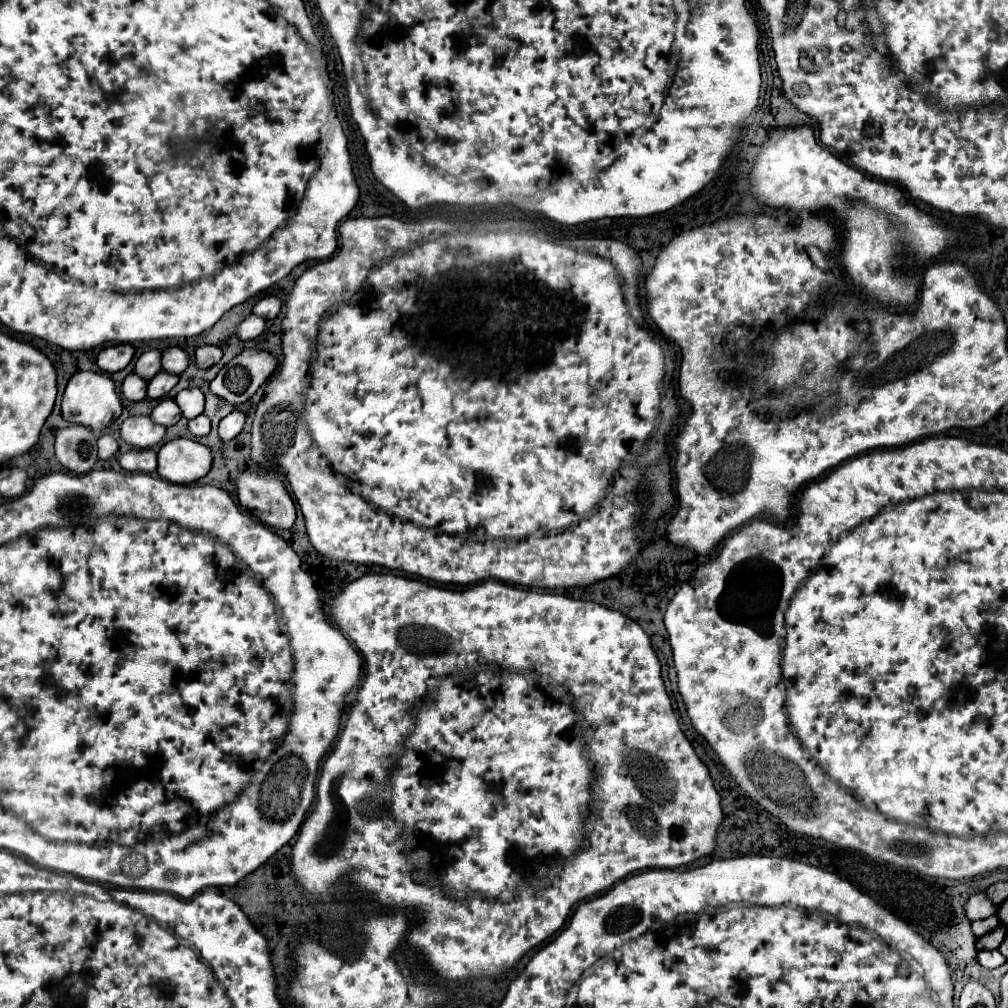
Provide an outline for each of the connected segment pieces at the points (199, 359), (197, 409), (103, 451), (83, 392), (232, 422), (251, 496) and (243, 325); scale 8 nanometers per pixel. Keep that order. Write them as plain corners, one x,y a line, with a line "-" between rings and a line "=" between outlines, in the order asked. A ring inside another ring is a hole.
200,346
196,348
196,366
198,368
210,368
218,364
222,358
222,350
218,346
=
186,388
186,390
178,392
178,396
174,400
180,406
182,416
188,420
192,420
204,412
204,394
196,388
=
108,434
100,436
100,440
98,440
98,458
100,460
108,460
116,452
118,452
118,442
112,436
108,436
=
76,372
62,396
62,418
72,424
86,426
90,430
104,430
112,420
116,420
122,412
120,398
116,394
114,382
102,372
=
240,410
230,412
226,418
222,418
220,426
218,426
218,434
222,438
222,442
228,442
232,438
236,438
244,428
244,414
=
242,472
236,482
240,504
264,526
290,530
296,522
296,508
278,472
=
250,314
244,322
240,322
240,326
236,330
236,336
246,342
246,340
258,338
262,334
262,330
264,330
264,318
260,318
256,314

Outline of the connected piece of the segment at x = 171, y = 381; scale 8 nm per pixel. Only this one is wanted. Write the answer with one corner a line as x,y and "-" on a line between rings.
158,372
150,382
148,382
148,398
152,400
158,400
162,398
164,394
168,394
174,386
178,384
178,376
172,376
168,372

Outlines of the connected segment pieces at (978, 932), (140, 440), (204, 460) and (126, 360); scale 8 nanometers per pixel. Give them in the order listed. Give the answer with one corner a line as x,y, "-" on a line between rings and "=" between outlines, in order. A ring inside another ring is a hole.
988,916
988,918
984,918
984,920
972,922
972,932
974,932
976,938
980,938
980,936
984,936
984,934
996,930
998,926
1000,926
1000,920
998,920
996,916
=
130,416
120,428
120,436
134,448
150,448
164,438
164,428
152,424
148,416
=
176,438
158,450
158,474
174,484
192,484
212,466
212,452
194,440
=
120,344
120,346
108,346
98,354
98,368
104,372
118,372
130,364
134,356
134,348
130,344

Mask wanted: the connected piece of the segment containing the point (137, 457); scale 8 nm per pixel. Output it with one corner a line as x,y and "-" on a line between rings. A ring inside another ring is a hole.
130,450
120,456
120,466
126,472
156,472
156,452
154,450

